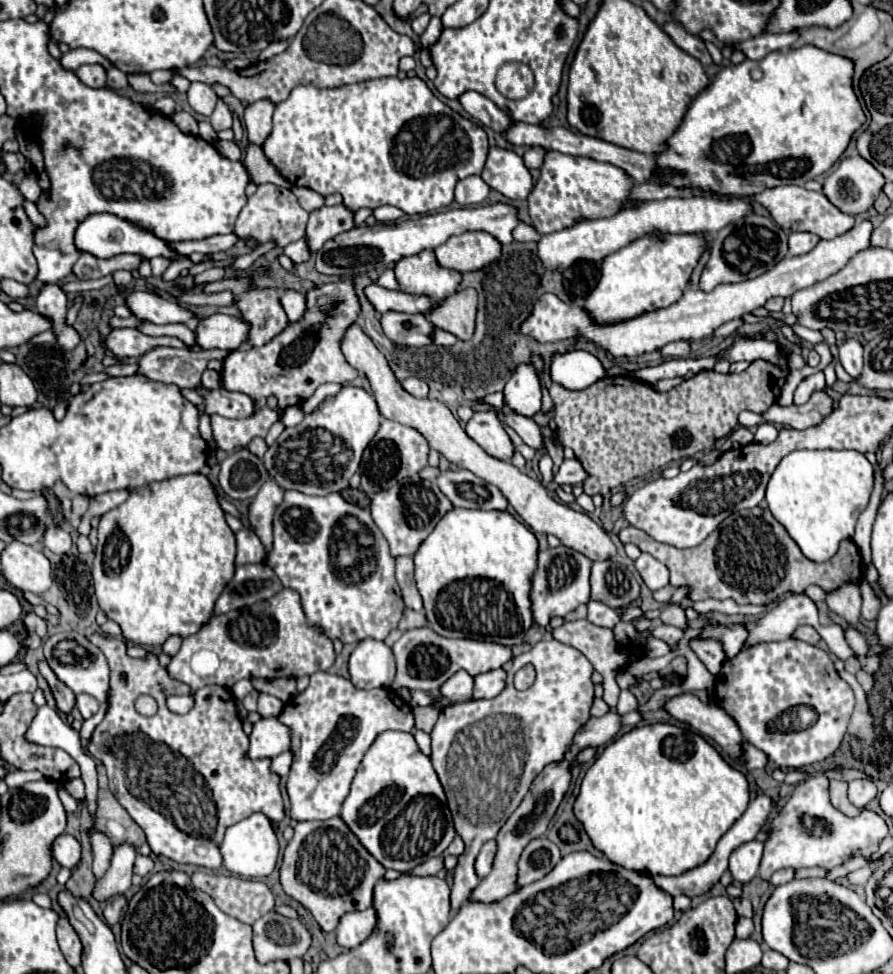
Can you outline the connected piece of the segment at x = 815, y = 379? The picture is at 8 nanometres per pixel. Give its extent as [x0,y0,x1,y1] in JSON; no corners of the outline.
[794,372,826,406]

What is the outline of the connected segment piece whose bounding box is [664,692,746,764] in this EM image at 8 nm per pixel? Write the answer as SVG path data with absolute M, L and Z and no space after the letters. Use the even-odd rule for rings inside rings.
M686 692L668 698L664 702L664 710L672 718L690 724L704 738L712 738L736 764L742 764L740 756L746 740L742 736L740 726L734 722L734 718L730 718L730 714L722 706L702 702L696 694Z

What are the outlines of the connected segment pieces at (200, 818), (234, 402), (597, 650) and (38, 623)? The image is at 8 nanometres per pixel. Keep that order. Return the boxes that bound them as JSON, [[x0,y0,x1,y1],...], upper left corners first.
[[88,634,284,870],[194,384,254,418],[554,620,636,710],[24,612,48,638]]

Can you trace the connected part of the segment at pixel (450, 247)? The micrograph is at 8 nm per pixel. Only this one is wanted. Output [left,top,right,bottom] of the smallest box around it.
[434,232,500,274]

